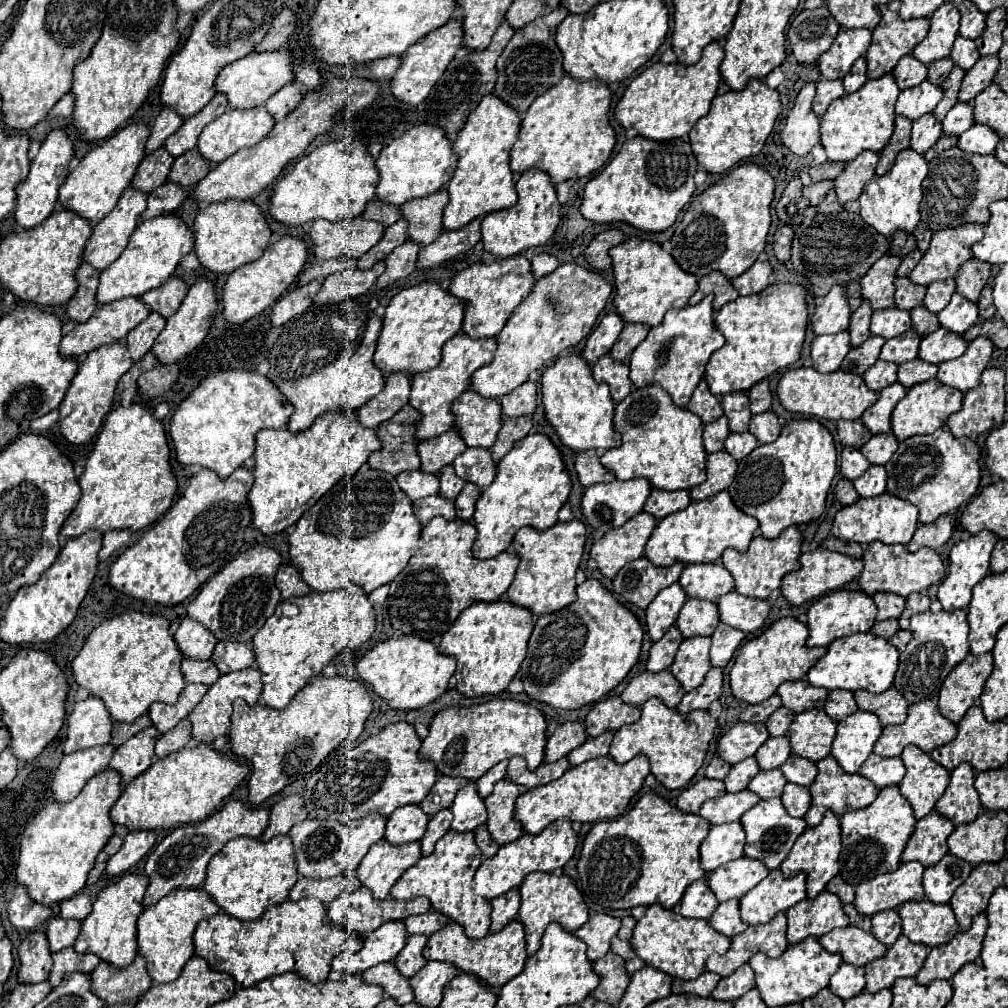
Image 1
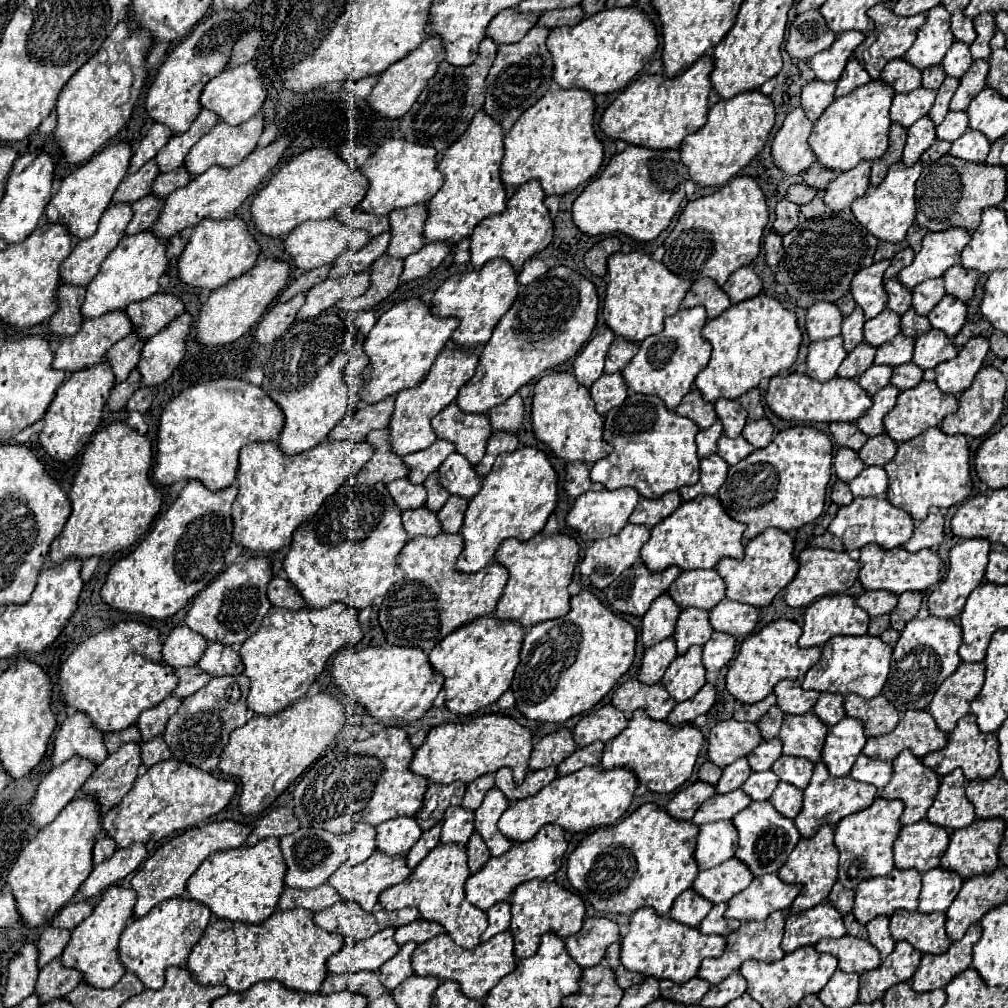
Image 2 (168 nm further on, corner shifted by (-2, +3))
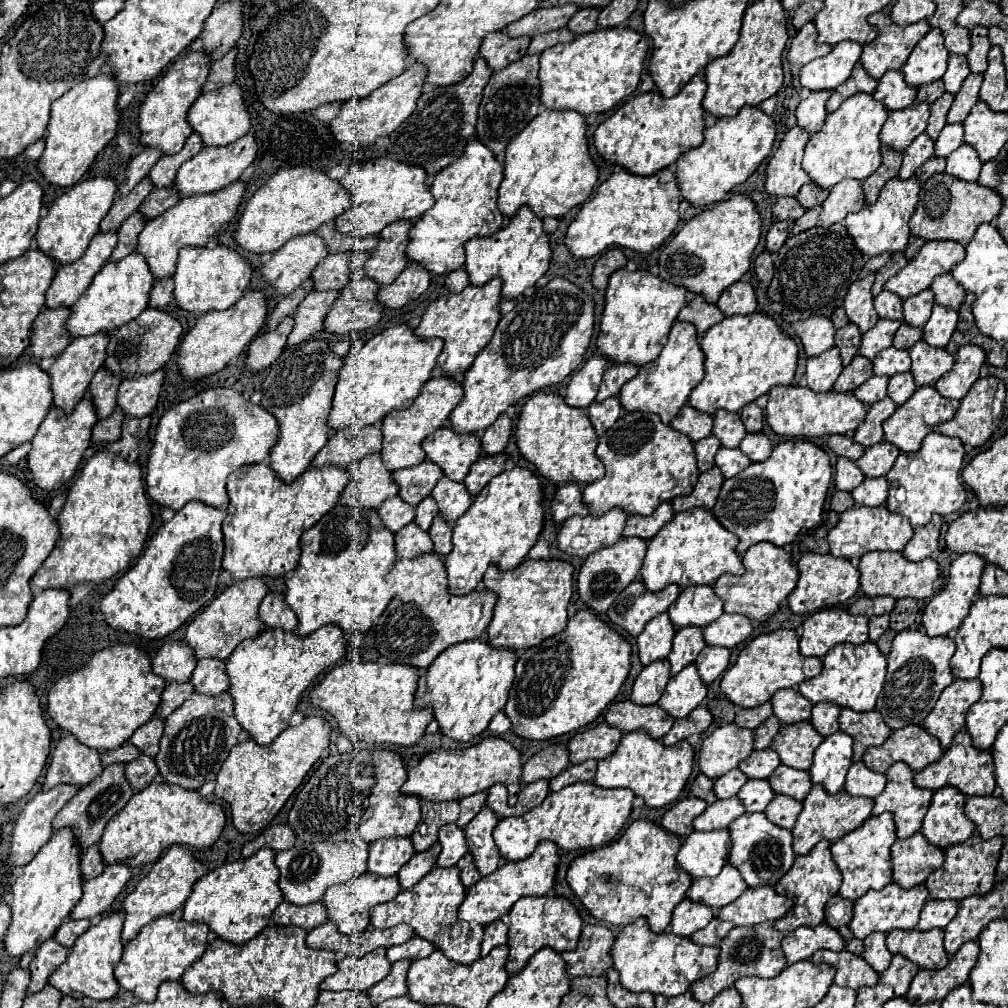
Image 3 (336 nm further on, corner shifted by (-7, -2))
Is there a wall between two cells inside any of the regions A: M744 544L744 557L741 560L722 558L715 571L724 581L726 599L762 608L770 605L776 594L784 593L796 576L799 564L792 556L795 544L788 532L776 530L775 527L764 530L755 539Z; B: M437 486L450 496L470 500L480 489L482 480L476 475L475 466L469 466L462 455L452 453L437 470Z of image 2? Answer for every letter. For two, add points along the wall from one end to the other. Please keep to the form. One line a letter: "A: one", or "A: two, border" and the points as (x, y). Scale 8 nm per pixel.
A: one
B: one

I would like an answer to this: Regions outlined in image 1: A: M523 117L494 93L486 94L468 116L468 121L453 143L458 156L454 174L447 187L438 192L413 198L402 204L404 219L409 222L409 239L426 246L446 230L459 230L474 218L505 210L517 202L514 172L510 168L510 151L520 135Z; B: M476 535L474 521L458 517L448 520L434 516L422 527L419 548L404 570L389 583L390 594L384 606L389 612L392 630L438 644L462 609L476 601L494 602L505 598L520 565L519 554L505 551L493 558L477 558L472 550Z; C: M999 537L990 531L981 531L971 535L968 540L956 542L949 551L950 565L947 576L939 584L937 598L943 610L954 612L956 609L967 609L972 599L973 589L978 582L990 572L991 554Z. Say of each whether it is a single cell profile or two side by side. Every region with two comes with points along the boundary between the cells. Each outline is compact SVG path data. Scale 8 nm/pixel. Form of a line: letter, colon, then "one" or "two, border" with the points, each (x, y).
A: two, border (447, 187), (449, 201), (443, 210), (442, 223), (444, 228)
B: one
C: one

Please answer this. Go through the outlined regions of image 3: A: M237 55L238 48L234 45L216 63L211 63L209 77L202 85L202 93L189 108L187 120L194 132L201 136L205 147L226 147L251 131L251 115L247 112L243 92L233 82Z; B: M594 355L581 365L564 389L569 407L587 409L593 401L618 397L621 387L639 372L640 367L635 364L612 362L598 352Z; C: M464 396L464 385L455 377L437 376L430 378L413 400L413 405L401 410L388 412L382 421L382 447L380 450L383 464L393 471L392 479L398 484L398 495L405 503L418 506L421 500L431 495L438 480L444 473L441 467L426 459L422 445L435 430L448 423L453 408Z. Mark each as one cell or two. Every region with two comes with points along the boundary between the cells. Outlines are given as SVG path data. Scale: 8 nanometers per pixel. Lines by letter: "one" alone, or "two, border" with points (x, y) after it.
A: two, border (232, 81), (215, 90), (202, 93)
B: two, border (610, 361), (602, 373), (597, 393), (594, 397), (595, 400)
C: two, border (425, 459), (415, 465), (393, 471)

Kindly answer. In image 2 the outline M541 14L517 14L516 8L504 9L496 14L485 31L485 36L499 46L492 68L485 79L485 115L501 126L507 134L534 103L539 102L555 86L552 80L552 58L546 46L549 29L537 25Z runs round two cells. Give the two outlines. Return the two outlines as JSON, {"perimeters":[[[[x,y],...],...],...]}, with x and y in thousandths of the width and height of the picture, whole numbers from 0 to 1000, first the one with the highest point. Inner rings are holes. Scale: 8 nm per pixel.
{"perimeters":[[[[512,8],[500,9],[486,21],[481,36],[484,36],[487,42],[492,43],[492,46],[515,43],[524,31],[533,25],[536,17],[537,14],[533,13],[513,14]]],[[[530,26],[515,43],[495,46],[488,67],[481,78],[481,98],[478,105],[481,114],[497,125],[503,133],[530,102],[535,101],[551,85],[548,79],[548,58],[542,46],[545,29]]]]}

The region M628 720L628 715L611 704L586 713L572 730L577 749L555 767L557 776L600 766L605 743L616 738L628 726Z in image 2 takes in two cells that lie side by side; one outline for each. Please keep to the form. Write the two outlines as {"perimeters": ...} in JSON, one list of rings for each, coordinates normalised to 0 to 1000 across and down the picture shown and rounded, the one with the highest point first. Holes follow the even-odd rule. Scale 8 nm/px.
{"perimeters":[[[[606,698],[581,707],[567,724],[572,742],[589,736],[603,737],[623,720],[623,714],[623,709]]],[[[589,736],[582,741],[574,741],[551,761],[553,770],[564,769],[574,763],[587,760],[595,760],[600,737]]]]}

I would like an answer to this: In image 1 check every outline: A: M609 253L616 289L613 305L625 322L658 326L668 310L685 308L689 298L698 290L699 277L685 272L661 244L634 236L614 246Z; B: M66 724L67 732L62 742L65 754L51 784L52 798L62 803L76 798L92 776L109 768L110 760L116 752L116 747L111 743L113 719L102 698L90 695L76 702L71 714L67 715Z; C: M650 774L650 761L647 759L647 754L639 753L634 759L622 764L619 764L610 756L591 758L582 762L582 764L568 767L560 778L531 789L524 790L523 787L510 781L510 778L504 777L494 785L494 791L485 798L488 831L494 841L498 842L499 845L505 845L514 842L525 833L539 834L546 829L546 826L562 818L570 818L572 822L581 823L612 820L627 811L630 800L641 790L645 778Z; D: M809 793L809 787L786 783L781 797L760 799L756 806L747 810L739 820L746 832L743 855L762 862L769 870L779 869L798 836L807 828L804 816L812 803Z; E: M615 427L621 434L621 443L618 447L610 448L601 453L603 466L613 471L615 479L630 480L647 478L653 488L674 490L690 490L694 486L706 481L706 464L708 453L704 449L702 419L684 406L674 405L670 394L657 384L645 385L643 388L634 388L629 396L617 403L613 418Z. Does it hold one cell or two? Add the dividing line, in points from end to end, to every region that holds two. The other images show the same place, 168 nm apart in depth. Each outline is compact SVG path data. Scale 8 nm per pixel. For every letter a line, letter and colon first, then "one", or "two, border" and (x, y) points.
A: one
B: two, border (110, 743), (92, 745), (65, 753)
C: two, border (524, 790), (515, 799), (514, 816), (525, 832)
D: two, border (781, 797), (781, 803), (791, 815), (803, 818)
E: one

